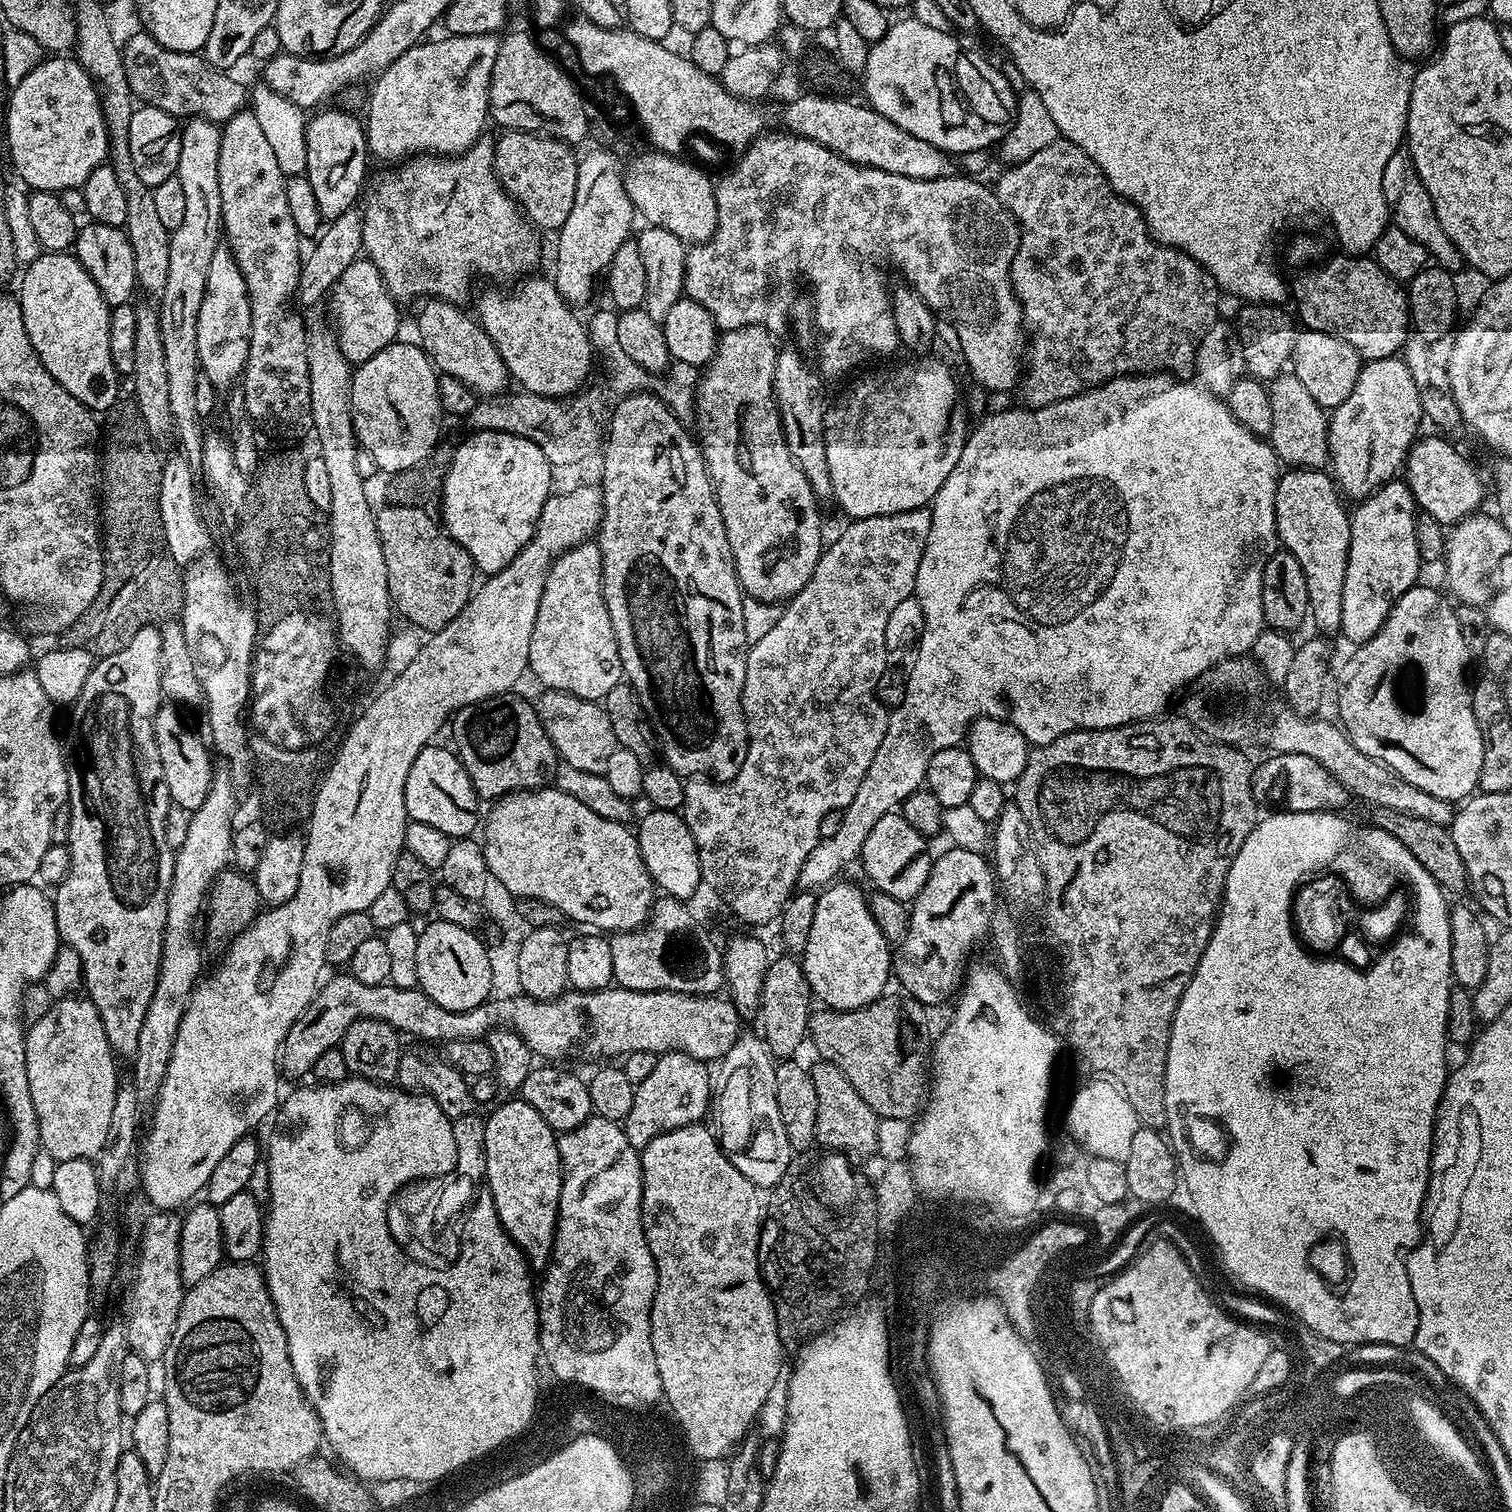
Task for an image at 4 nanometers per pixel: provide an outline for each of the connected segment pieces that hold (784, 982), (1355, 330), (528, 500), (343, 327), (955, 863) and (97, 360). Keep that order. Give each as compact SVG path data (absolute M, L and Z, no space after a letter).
M783 954L771 961L764 979L764 989L760 995L758 1017L764 1027L762 1039L768 1045L768 1051L776 1058L792 1058L797 1055L806 1037L809 1035L808 1021L814 1011L812 987L804 973L804 965L795 955Z
M1339 254L1325 262L1313 272L1304 272L1292 284L1292 300L1296 303L1295 315L1299 323L1309 332L1325 332L1342 338L1358 350L1361 361L1381 360L1396 356L1404 347L1410 335L1408 319L1408 298L1405 289L1392 277L1387 276L1375 259L1360 254Z
M473 431L468 435L472 436L466 438L464 436L454 450L453 460L440 487L439 519L442 521L444 531L470 554L473 565L479 571L481 568L484 574L491 574L510 566L510 562L532 537L542 506L553 491L554 466L546 458L546 454L542 454L542 450L538 450L538 446L534 446L534 442L526 438L518 438L505 432Z
M367 258L350 262L350 266L346 266L346 270L342 270L342 278L338 278L338 282L332 287L331 300L332 320L336 323L334 325L336 341L349 364L353 366L365 364L367 360L374 358L374 354L378 354L378 350L397 343L399 336L396 335L400 332L400 314L396 310L398 304L386 290L386 286L382 282L382 274L378 270L378 266L374 266L374 262L370 262Z
M955 846L949 849L949 852L933 859L926 886L922 886L922 890L910 904L910 934L906 934L906 938L894 952L894 974L896 978L900 978L903 991L925 1006L944 1004L948 999L949 1003L961 991L970 964L968 955L983 936L985 939L989 935L992 916L998 907L998 881L993 865L981 853Z
M41 251L39 258L23 269L18 299L22 310L22 322L26 322L26 334L38 354L44 369L80 404L86 405L92 412L105 412L118 404L116 395L120 392L122 377L116 371L114 358L110 358L110 322L109 306L105 302L100 287L86 274L71 251Z

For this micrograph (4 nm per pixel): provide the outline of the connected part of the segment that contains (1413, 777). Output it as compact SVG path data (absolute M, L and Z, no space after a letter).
M1413 586L1410 590L1406 590L1406 594L1399 596L1395 604L1392 605L1384 624L1378 630L1378 634L1374 634L1374 638L1370 638L1365 644L1359 645L1355 649L1356 653L1345 662L1344 673L1340 676L1340 717L1338 720L1352 739L1352 745L1358 750L1362 750L1362 754L1382 762L1390 770L1394 770L1399 776L1406 778L1406 782L1410 782L1410 786L1418 786L1418 790L1426 790L1426 794L1434 794L1434 798L1463 802L1477 791L1482 774L1482 754L1484 753L1482 730L1478 730L1478 722L1474 718L1472 709L1470 684L1469 681L1464 681L1464 667L1467 666L1468 659L1470 659L1468 643L1466 638L1462 638L1462 629L1458 626L1455 607L1451 603L1448 605L1449 597L1443 591L1440 593L1435 592L1432 588L1420 587Z

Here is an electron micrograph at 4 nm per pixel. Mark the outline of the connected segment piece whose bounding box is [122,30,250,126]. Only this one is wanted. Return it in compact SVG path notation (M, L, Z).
M141 30L137 36L130 38L130 42L123 45L124 69L128 85L133 97L150 107L157 107L177 118L203 118L211 120L212 123L224 125L234 114L245 111L250 100L250 92L243 88L238 81L227 71L219 68L211 68L204 61L203 55L190 52L175 52L166 46L162 46L153 36Z

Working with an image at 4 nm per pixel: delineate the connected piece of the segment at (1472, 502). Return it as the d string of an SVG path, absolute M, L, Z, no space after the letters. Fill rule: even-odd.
M1421 435L1417 439L1402 465L1402 476L1416 500L1417 509L1430 514L1439 524L1451 526L1479 509L1476 507L1484 500L1484 484L1471 464L1473 461L1460 454L1451 439L1435 435Z

